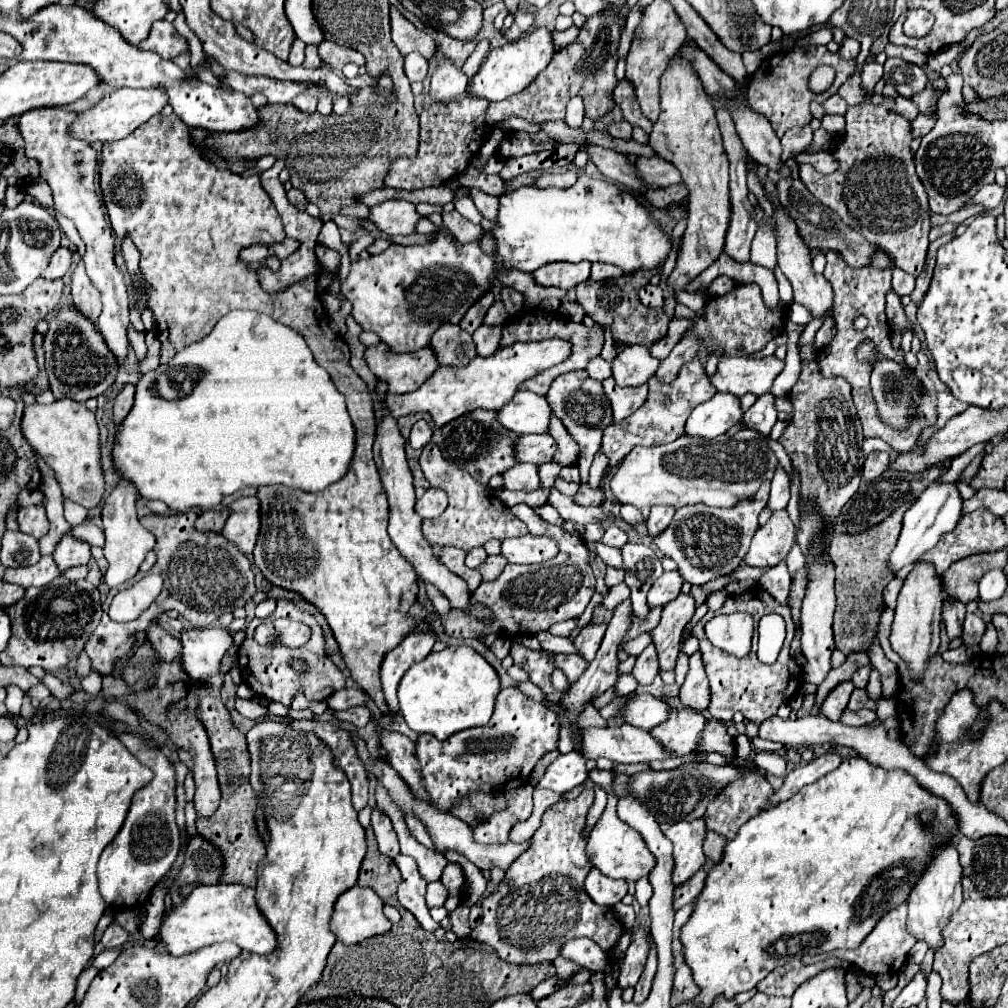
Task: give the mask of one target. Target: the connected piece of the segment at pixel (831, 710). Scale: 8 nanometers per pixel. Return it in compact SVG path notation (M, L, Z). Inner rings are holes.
M847 680L843 684L839 684L835 690L831 690L831 694L825 698L823 706L821 706L821 712L825 718L829 718L831 722L839 722L843 710L847 708L847 702L849 702L849 696L853 692L853 682Z

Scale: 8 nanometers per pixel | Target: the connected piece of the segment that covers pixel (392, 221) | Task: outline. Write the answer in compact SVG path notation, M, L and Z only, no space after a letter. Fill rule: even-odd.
M385 200L369 210L367 220L371 220L377 230L385 234L413 234L419 214L407 200Z

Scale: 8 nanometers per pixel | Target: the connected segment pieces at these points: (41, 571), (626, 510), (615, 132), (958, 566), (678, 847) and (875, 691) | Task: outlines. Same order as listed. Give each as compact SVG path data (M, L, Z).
M43 556L35 566L29 568L7 568L3 580L9 584L17 584L21 588L45 586L59 576L59 568L55 566L53 556Z
M621 506L621 518L623 518L627 524L631 524L631 526L637 526L637 524L643 524L643 522L645 522L641 510L635 508L635 506Z
M621 120L621 122L611 122L607 124L607 132L613 136L613 138L631 138L631 124Z
M1005 550L995 552L995 554L979 554L979 556L963 558L963 560L951 564L941 574L943 590L947 592L949 598L967 604L979 596L977 584L979 584L981 576L993 568L1003 568L1005 562L1007 562Z
M703 818L695 822L677 822L669 830L663 832L673 842L673 886L679 886L687 882L703 864L703 834L705 834L705 822Z
M871 670L871 680L869 680L869 684L867 684L867 696L871 698L871 700L879 700L879 698L883 698L883 692L881 692L881 678L879 678L879 672L877 670Z

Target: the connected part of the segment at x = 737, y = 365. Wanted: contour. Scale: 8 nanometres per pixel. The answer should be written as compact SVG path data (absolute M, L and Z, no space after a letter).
M775 356L753 360L753 358L723 358L709 378L717 392L727 392L737 398L751 392L757 398L771 390L775 376L783 370L783 362Z

